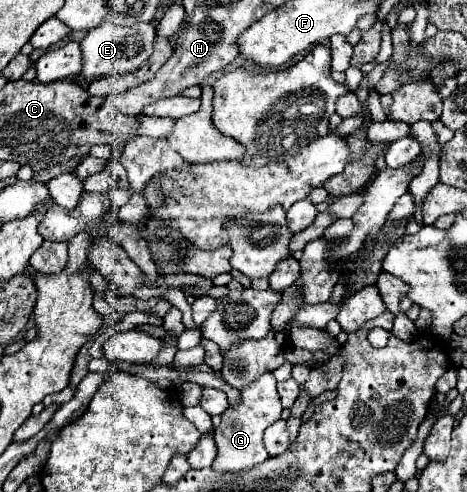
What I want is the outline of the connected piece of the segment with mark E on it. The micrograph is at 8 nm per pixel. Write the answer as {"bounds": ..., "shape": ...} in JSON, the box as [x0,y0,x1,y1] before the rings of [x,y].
{"bounds":[80,22,156,78],"shape":[[[106,22],[106,24],[90,30],[86,34],[86,38],[80,42],[80,48],[82,48],[82,70],[80,70],[80,74],[84,78],[102,78],[102,76],[110,76],[110,74],[134,72],[152,54],[154,40],[156,40],[156,30],[152,24],[140,22],[134,26],[122,28],[122,26]]]}

